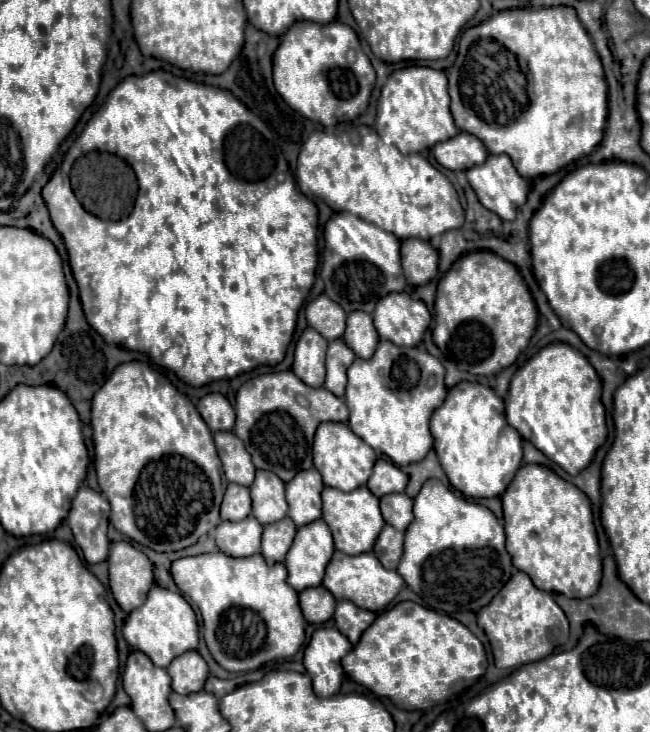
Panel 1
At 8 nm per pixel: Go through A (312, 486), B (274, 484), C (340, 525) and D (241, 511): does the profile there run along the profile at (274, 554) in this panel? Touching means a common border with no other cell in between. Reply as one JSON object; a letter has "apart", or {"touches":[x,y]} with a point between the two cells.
{"A":{"touches":[293,521]},"B":{"touches":[275,521]},"C":"apart","D":"apart"}

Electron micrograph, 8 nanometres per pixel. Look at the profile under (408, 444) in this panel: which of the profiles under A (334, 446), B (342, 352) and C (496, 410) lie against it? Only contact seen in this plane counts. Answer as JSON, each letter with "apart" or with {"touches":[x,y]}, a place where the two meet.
{"A":{"touches":[362,439]},"B":{"touches":[347,378]},"C":{"touches":[430,418]}}

